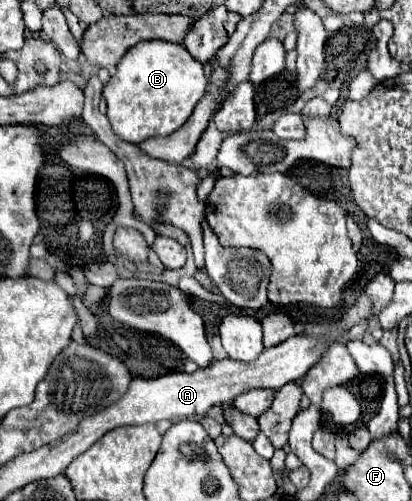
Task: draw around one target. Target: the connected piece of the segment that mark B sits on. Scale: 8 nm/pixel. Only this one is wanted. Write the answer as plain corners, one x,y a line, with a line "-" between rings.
145,40
129,48
117,64
117,72
103,88
107,118
121,140
139,144
151,136
167,136
181,128
203,98
207,76
203,66
189,56
183,44

